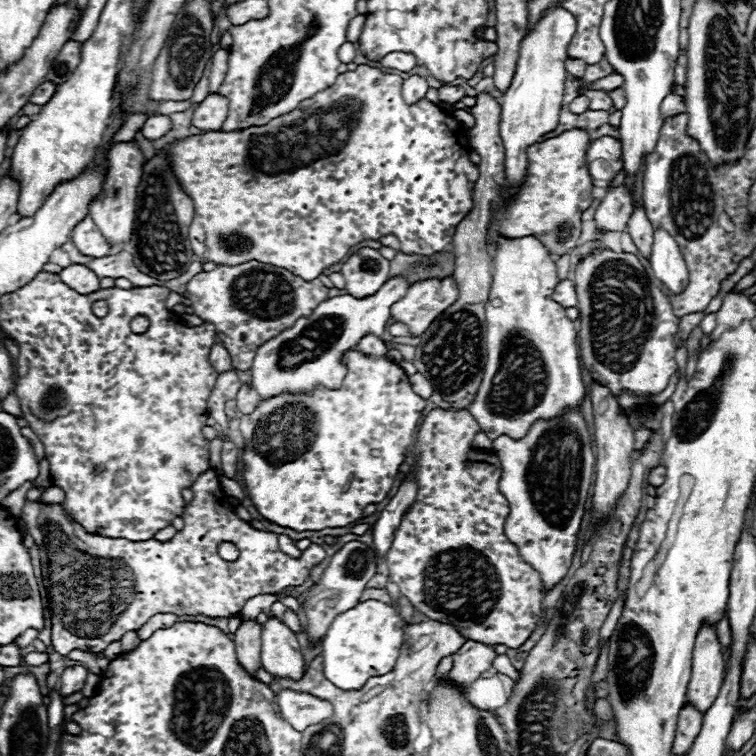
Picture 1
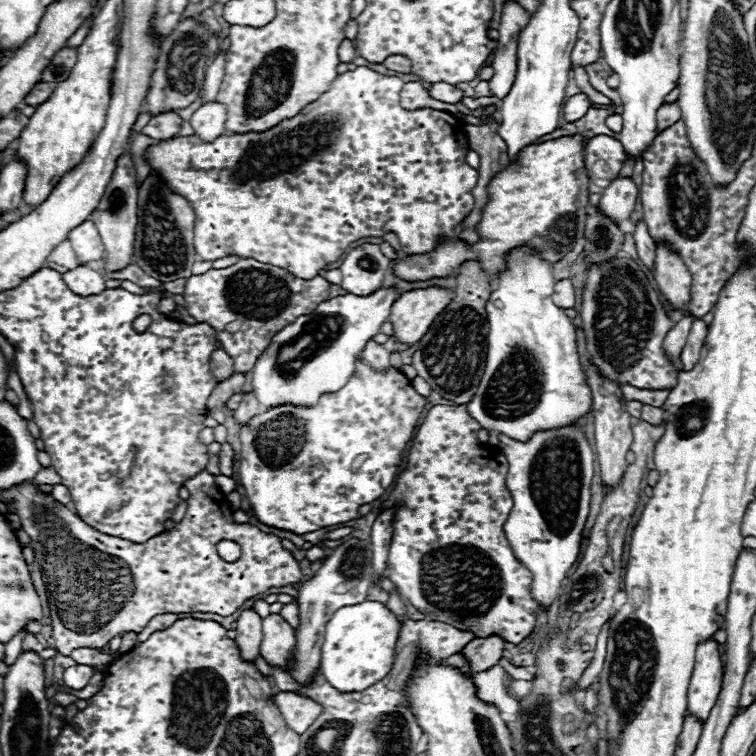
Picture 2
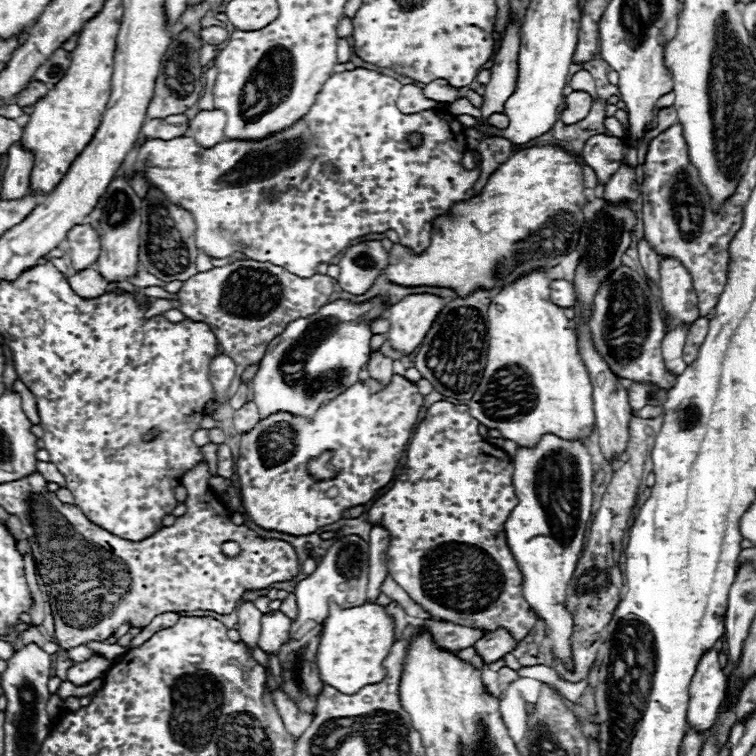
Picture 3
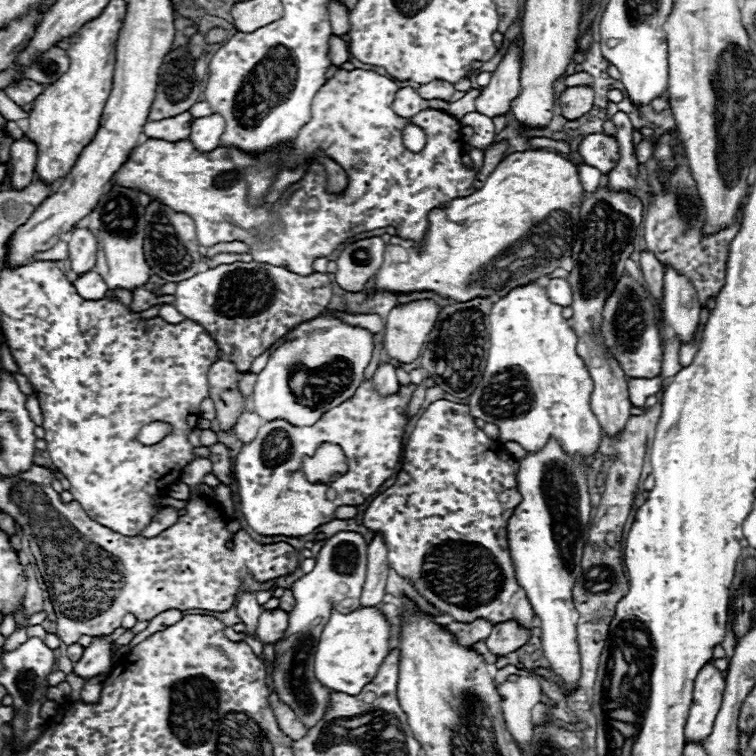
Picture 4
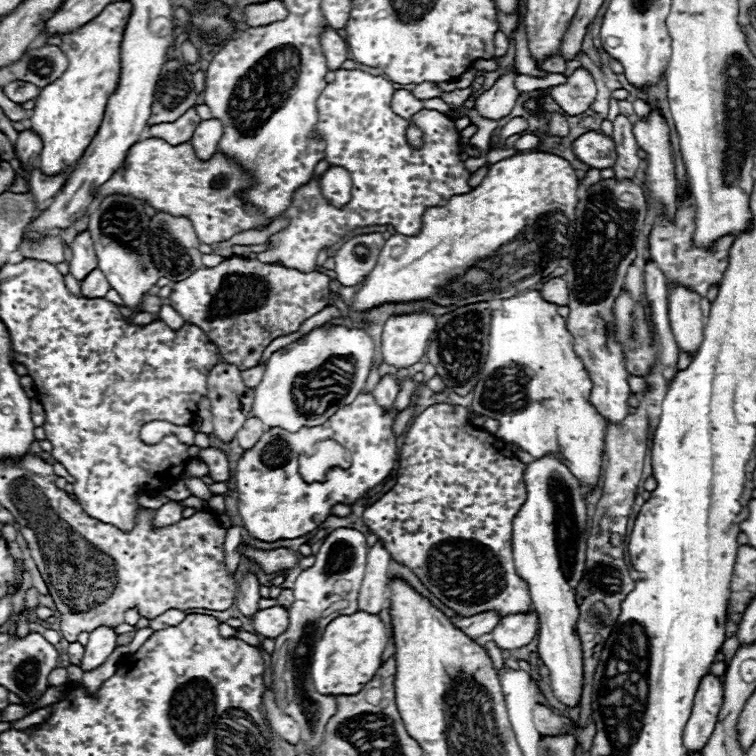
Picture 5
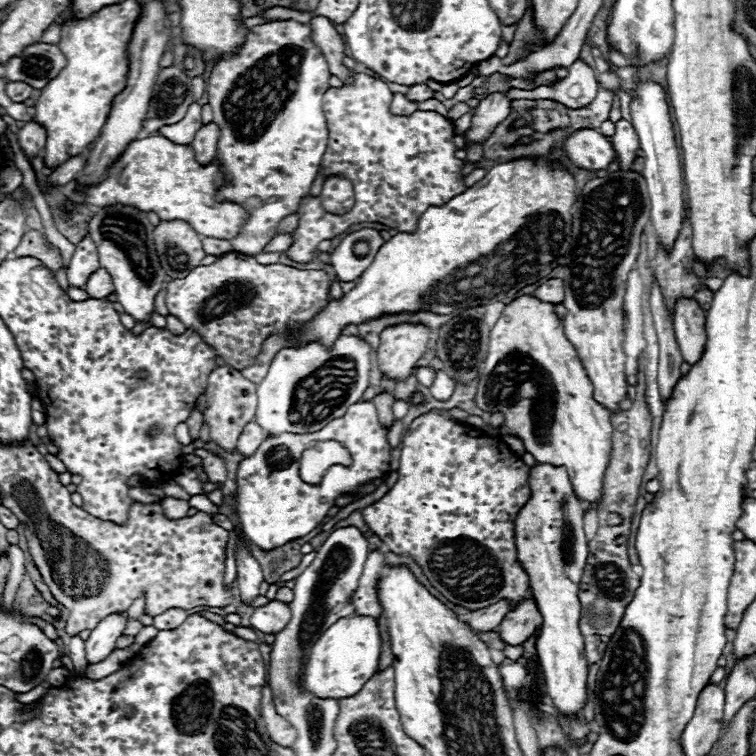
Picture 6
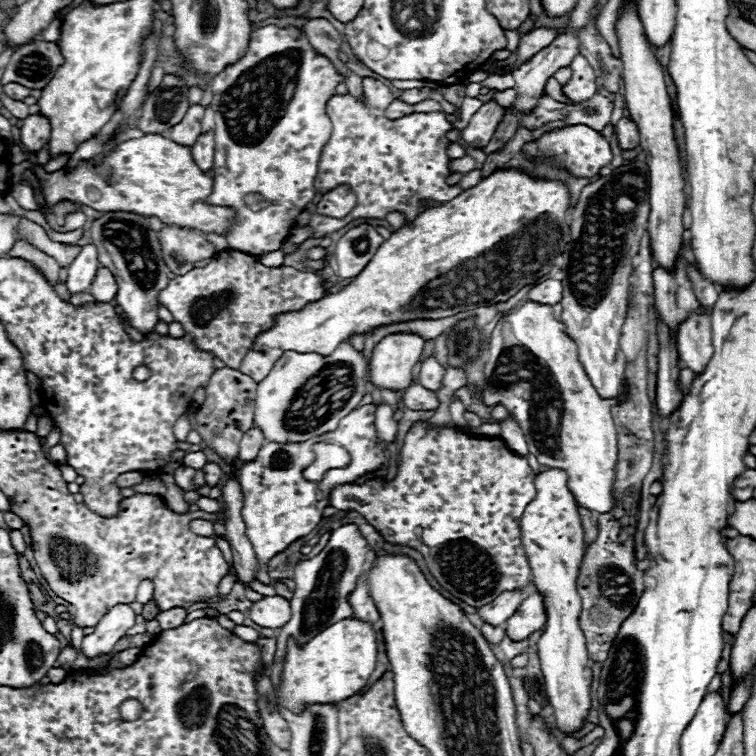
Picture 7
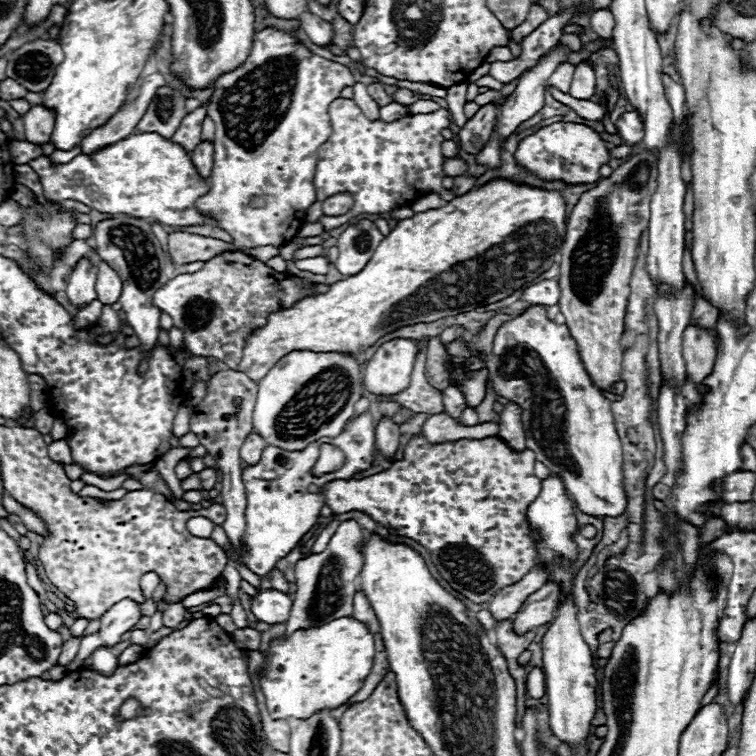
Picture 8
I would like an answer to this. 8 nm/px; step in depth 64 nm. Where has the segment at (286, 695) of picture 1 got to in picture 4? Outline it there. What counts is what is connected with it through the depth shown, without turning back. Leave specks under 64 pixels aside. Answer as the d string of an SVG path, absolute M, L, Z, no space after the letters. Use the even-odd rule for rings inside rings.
M272 692L268 700L270 700L270 706L272 706L274 714L276 714L276 720L278 720L280 728L282 728L282 732L288 734L292 740L300 740L300 738L306 734L306 728L304 728L304 724L298 720L296 712L294 712L290 706L286 706L286 704L278 698L276 692Z

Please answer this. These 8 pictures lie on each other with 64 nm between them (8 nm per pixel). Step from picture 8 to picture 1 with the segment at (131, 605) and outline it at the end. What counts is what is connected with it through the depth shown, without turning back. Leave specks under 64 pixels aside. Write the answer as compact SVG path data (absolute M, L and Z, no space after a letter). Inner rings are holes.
M72 666L72 668L66 668L60 676L60 696L62 698L68 698L72 696L74 692L80 692L84 688L84 682L86 682L86 674L88 670L84 666Z

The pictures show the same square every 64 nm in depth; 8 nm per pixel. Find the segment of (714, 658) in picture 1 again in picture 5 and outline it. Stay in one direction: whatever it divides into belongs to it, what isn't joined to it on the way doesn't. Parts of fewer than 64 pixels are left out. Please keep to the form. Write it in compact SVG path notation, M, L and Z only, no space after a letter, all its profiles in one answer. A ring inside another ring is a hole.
M712 672L700 680L700 686L694 696L692 714L684 728L684 746L688 750L702 750L714 732L718 712L722 708L722 690L724 684Z

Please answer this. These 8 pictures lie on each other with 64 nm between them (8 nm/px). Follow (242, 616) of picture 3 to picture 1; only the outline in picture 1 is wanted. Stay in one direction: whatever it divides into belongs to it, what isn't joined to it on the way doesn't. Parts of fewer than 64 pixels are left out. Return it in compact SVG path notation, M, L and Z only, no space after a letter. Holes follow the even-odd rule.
M254 620L242 622L234 634L238 662L248 674L256 674L260 668L260 634L262 630Z

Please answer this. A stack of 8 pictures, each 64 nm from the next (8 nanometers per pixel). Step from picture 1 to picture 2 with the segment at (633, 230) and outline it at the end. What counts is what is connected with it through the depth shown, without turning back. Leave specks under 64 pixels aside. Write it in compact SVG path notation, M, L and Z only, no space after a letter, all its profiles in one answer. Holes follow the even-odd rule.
M640 220L636 224L636 230L632 236L634 236L636 248L638 248L638 258L652 270L654 268L654 256L656 256L656 244L654 244L644 220Z

